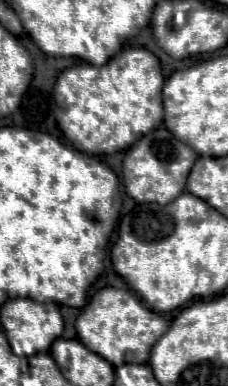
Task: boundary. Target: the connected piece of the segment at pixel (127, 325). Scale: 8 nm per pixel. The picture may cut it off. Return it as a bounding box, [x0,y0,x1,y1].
[76,287,168,367]

